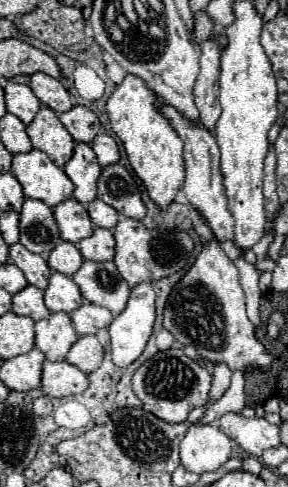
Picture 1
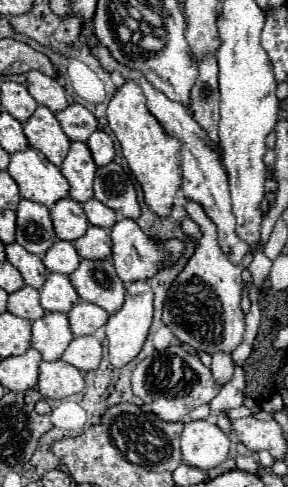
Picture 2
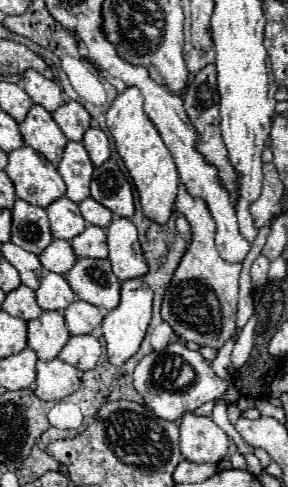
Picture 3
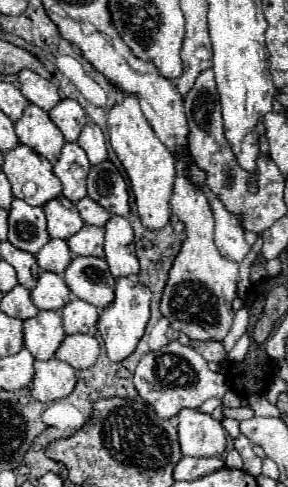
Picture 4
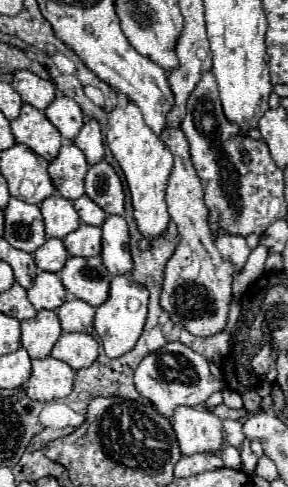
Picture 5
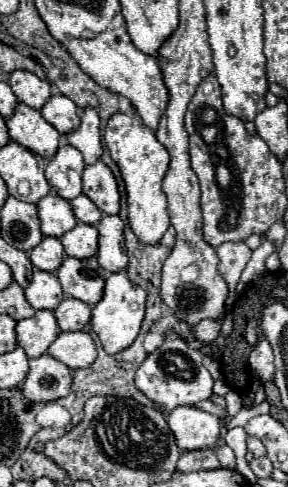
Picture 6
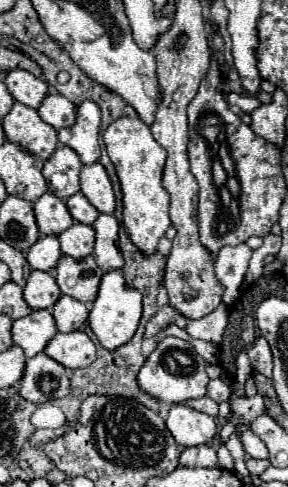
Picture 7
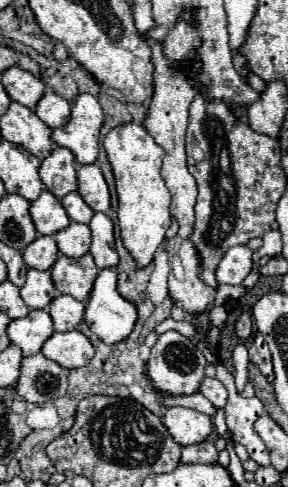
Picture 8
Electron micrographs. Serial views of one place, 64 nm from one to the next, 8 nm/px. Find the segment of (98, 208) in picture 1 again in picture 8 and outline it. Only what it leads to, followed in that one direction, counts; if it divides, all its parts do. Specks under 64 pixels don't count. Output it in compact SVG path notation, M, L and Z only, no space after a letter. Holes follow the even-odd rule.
M78 192L66 194L60 202L62 202L62 206L64 206L64 210L66 210L66 214L68 214L68 218L70 218L72 222L88 224L88 220L92 220L92 216L94 216L94 212L92 212L92 210L88 208L88 204L80 198Z

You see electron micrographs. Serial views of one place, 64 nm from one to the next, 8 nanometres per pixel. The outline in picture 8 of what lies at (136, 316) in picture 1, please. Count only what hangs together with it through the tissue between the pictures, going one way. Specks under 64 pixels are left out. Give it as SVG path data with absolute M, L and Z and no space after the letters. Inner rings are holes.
M116 268L98 272L84 310L84 322L106 344L116 344L132 332L136 308L118 294Z

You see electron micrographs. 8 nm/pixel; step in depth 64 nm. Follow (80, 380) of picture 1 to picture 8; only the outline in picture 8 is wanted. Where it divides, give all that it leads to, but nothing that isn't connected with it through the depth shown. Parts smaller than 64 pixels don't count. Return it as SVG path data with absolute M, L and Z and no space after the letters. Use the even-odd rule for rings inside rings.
M40 352L22 358L16 392L32 404L44 404L54 396L60 398L68 388L68 370L44 358Z

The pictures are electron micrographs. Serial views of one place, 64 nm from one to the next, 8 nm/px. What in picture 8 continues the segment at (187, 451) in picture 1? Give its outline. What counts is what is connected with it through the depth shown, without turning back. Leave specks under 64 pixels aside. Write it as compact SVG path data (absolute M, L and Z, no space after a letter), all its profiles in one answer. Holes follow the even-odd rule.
M182 406L168 408L162 422L172 434L172 438L182 446L198 444L200 440L206 440L208 434L212 432L210 416Z

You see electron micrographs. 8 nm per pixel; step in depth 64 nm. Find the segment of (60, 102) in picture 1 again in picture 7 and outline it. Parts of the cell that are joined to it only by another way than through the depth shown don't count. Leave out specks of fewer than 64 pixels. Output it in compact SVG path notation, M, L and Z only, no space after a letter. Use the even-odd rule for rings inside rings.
M10 70L6 74L4 84L16 102L26 104L30 108L38 108L48 94L48 84L30 74L28 70Z

